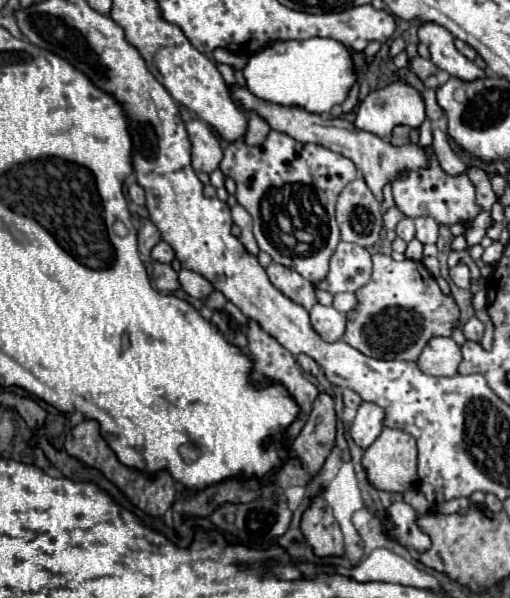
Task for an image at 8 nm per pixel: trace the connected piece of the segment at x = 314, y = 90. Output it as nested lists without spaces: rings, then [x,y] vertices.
[[[319,36],[307,40],[287,40],[281,42],[283,48],[277,44],[279,42],[267,44],[263,50],[255,52],[243,68],[251,94],[281,106],[299,106],[313,114],[329,114],[333,106],[345,102],[351,86],[357,82],[353,58],[345,44]]]

